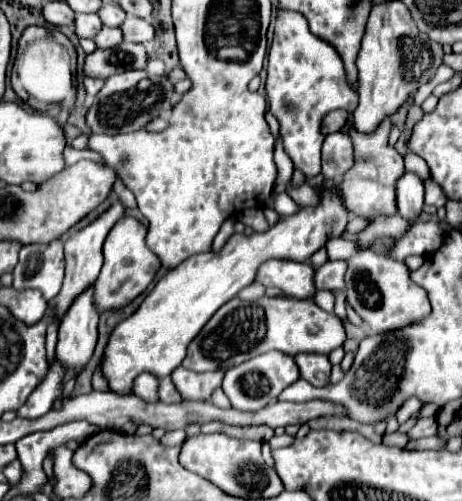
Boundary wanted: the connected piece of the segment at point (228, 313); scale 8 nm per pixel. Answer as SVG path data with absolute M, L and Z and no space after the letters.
M239 297L225 303L189 343L183 367L191 371L227 371L261 353L281 351L295 357L297 353L325 353L345 343L345 327L335 313L325 313L313 301L295 297L263 297L253 303Z

